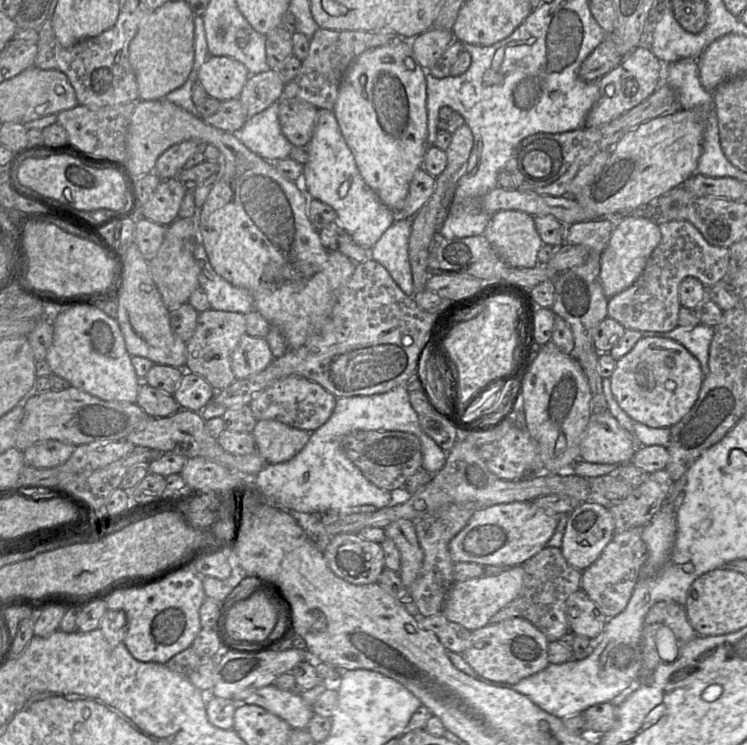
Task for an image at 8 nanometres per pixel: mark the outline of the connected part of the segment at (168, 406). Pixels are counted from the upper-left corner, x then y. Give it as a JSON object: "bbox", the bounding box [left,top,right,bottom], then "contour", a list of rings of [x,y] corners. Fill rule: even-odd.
{"bbox":[136,381,180,418],"contour":[[[144,381],[141,382],[139,387],[136,404],[149,417],[154,418],[171,416],[180,409],[173,395],[166,394],[161,390],[151,387]]]}

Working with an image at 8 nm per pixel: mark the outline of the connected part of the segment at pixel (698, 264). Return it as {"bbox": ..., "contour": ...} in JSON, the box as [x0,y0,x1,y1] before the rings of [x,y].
{"bbox":[608,221,730,332],"contour":[[[668,221],[659,224],[662,239],[652,252],[640,277],[627,289],[608,299],[608,317],[625,329],[641,332],[668,332],[678,326],[681,304],[679,286],[689,276],[699,279],[709,289],[727,277],[730,259],[728,247],[709,244],[689,221]]]}

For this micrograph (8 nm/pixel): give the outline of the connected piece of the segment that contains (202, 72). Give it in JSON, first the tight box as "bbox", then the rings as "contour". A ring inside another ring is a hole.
{"bbox":[198,56,250,102],"contour":[[[209,56],[198,71],[198,82],[207,95],[220,102],[238,98],[250,73],[239,61]]]}

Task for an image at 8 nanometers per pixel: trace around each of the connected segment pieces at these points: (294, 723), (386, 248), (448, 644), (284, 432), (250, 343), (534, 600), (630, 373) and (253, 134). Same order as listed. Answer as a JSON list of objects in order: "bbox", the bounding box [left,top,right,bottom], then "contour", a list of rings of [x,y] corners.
[{"bbox":[236,684,314,729],"contour":[[[273,684],[243,691],[236,703],[258,705],[285,720],[294,729],[307,729],[314,714],[300,693],[280,690]]]},{"bbox":[370,216,414,297],"contour":[[[399,216],[370,249],[370,259],[381,264],[409,297],[414,296],[408,255],[411,223],[412,218]]]},{"bbox":[414,613,473,654],"contour":[[[443,613],[432,617],[416,614],[414,617],[421,628],[434,632],[448,651],[463,654],[471,646],[473,631],[448,620]]]},{"bbox":[252,420,310,464],"contour":[[[258,420],[252,431],[256,452],[268,464],[285,462],[308,442],[310,432],[276,420]]]},{"bbox":[231,333,273,379],"contour":[[[245,333],[231,355],[231,370],[236,379],[244,379],[264,370],[273,359],[265,338]]]},{"bbox":[491,546,582,642],"contour":[[[546,546],[543,550],[523,564],[525,571],[523,588],[518,597],[491,619],[496,624],[510,618],[523,617],[539,628],[549,642],[559,641],[570,631],[567,618],[567,600],[581,589],[582,572],[572,566],[565,558],[562,549]]]},{"bbox":[610,337,704,428],"contour":[[[642,337],[635,346],[616,361],[610,377],[612,393],[622,410],[635,422],[652,428],[672,427],[677,424],[696,402],[704,374],[700,362],[680,343],[669,338]]]},{"bbox":[237,102,293,162],"contour":[[[275,102],[247,118],[237,133],[239,140],[251,152],[269,162],[288,158],[293,147],[282,133],[278,112],[279,103]]]}]

